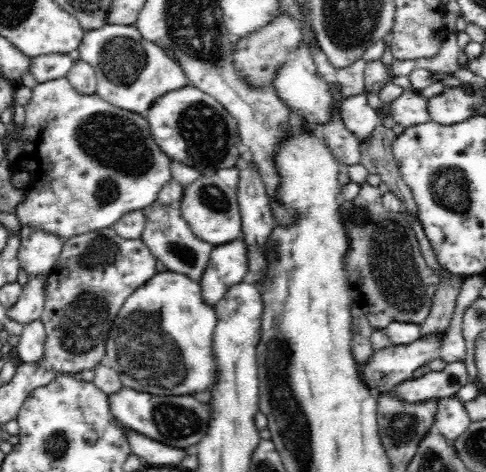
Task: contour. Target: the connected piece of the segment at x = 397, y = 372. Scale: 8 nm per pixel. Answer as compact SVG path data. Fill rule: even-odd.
M434 331L427 335L421 335L418 340L410 344L391 345L389 348L378 350L375 352L373 360L368 362L364 368L360 366L360 373L362 379L368 383L368 387L372 389L372 396L377 396L380 392L391 389L395 384L403 380L412 379L414 372L418 368L422 368L424 364L434 361L439 358L444 338L446 338L447 331Z

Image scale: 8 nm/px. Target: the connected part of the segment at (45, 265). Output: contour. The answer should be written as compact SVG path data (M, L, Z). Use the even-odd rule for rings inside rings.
M24 225L20 229L20 268L24 267L28 274L50 272L54 264L60 260L60 254L68 238L32 225Z

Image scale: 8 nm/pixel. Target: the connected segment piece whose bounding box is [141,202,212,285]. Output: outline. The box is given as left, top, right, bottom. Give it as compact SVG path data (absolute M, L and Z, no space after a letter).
M156 202L144 208L144 212L147 216L146 230L141 236L144 243L150 247L156 258L167 266L168 270L183 274L200 285L204 270L210 262L212 245L192 232L192 228L185 222L179 208L162 207Z

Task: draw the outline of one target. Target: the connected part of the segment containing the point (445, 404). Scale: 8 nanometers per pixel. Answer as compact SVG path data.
M458 395L449 396L437 402L432 426L449 441L453 442L464 434L470 423L465 402L458 399Z

